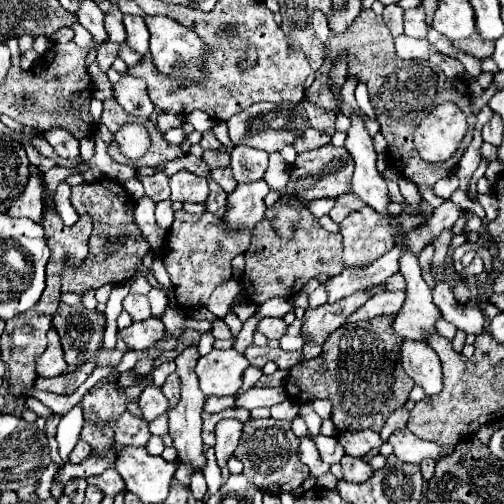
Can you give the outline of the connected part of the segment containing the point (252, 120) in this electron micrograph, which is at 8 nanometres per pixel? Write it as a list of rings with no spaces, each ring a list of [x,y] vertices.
[[[258,102],[228,120],[228,132],[232,144],[246,144],[252,148],[260,148],[266,152],[282,150],[288,144],[294,144],[298,136],[302,136],[310,128],[310,120],[302,104],[272,104],[272,102]]]

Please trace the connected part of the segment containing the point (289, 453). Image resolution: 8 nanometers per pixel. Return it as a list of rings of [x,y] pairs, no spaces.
[[[260,418],[248,420],[244,424],[244,438],[236,448],[234,456],[244,464],[244,476],[252,480],[262,492],[280,494],[292,492],[306,480],[306,466],[296,456],[296,448],[300,446],[300,438],[292,432],[290,420],[274,420],[274,418]]]

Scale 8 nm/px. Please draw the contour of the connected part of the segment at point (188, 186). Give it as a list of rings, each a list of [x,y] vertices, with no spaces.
[[[182,170],[170,178],[172,200],[174,202],[198,202],[204,204],[208,198],[208,180],[200,178],[188,170]]]

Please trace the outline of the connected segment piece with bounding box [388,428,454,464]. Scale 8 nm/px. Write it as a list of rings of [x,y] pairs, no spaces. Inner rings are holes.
[[[408,428],[392,432],[388,442],[394,446],[394,454],[402,462],[414,462],[414,464],[420,464],[422,460],[436,460],[438,462],[440,458],[452,454],[452,450],[454,450],[452,446],[446,446],[446,444],[422,440],[422,438],[414,436]]]

